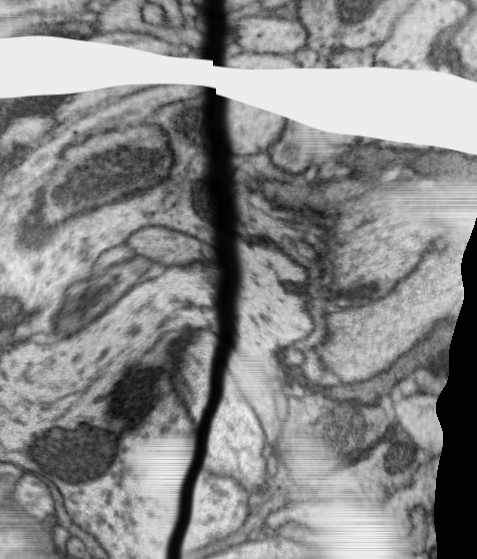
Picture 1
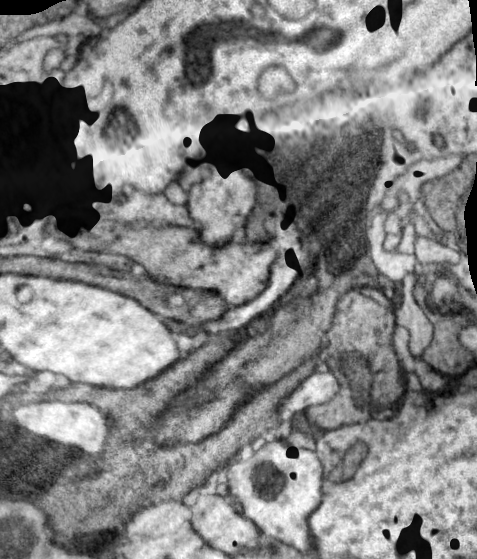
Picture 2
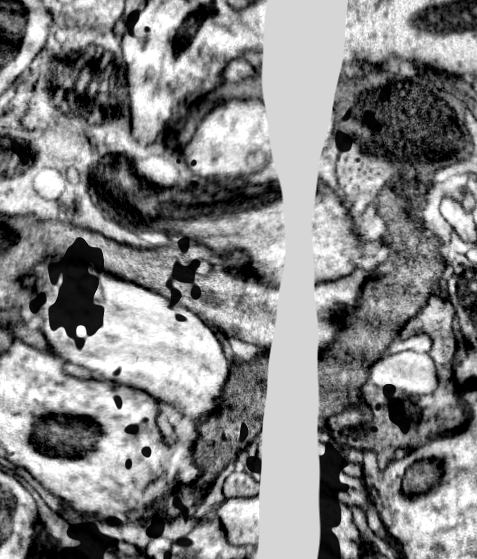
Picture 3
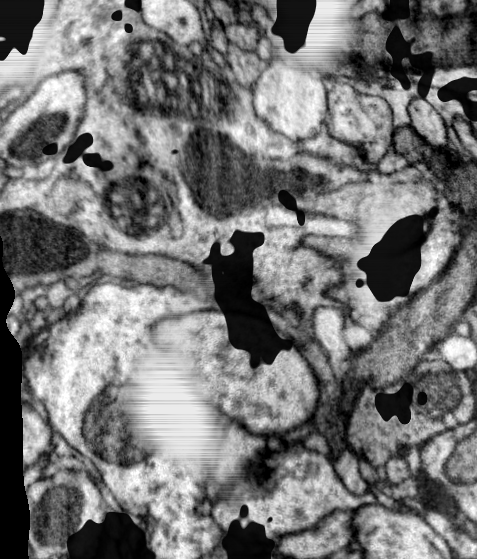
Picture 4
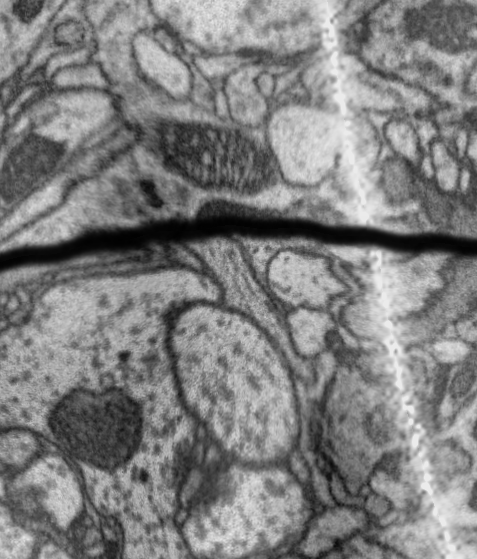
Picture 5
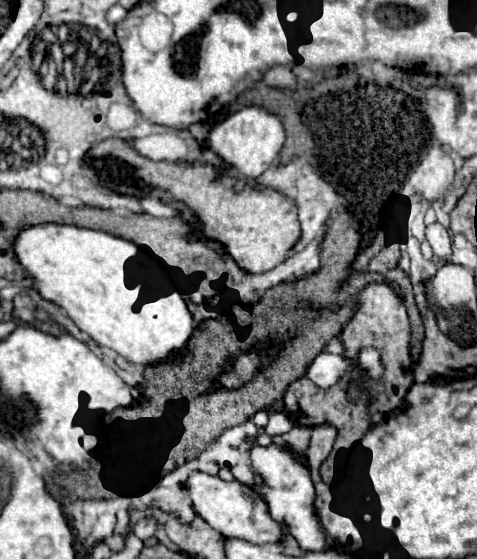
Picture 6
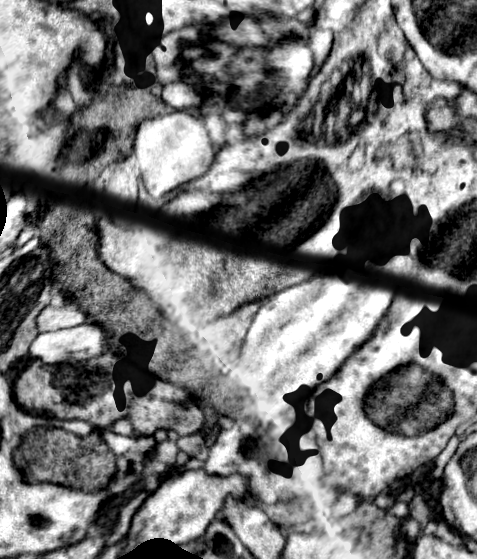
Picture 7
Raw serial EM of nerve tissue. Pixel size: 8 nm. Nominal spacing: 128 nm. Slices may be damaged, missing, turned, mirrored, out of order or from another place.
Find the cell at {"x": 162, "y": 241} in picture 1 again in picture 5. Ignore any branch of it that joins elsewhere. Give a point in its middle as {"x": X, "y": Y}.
{"x": 225, "y": 258}

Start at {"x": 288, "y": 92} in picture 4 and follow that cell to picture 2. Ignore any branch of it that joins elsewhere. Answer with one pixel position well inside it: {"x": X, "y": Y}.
{"x": 228, "y": 193}

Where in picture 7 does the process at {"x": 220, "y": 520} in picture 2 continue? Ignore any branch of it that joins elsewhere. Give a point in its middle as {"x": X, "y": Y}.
{"x": 175, "y": 513}

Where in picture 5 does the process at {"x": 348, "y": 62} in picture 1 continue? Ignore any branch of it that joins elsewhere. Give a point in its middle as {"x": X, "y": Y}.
{"x": 401, "y": 138}

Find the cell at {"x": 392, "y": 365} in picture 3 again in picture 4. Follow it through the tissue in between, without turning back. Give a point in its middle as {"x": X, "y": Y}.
{"x": 462, "y": 353}

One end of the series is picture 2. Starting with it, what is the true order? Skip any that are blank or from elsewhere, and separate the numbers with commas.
2, 6, 3, 7, 4, 5, 1

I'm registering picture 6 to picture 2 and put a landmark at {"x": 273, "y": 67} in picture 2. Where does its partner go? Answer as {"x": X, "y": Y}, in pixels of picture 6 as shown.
{"x": 331, "y": 37}

